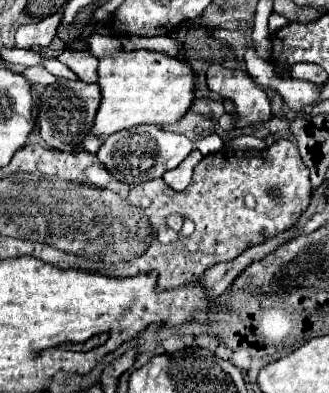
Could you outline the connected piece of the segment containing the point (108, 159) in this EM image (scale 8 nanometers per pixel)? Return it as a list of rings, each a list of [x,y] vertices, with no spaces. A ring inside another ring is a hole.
[[[145,126],[145,128],[129,128],[125,132],[109,136],[109,140],[105,140],[103,146],[99,148],[97,158],[117,180],[127,184],[141,184],[159,178],[165,170],[179,166],[189,156],[191,150],[195,150],[195,144],[187,136]]]

